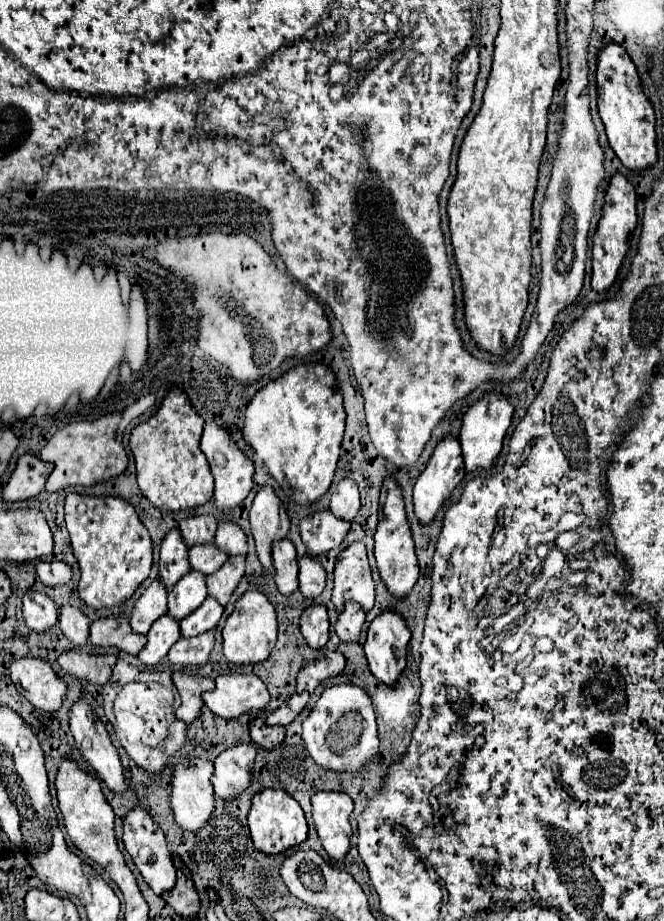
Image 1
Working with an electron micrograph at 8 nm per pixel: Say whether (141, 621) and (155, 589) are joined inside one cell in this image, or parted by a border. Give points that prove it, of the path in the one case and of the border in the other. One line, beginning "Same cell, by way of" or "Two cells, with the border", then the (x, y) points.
Same cell, by way of (146, 605)

